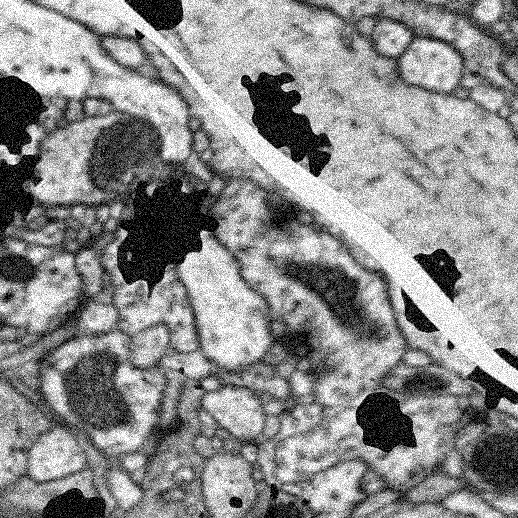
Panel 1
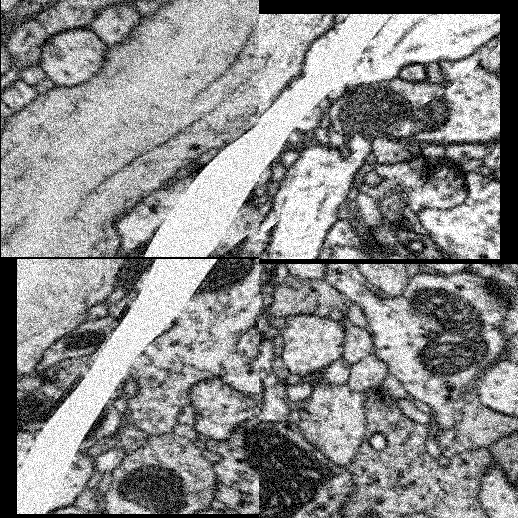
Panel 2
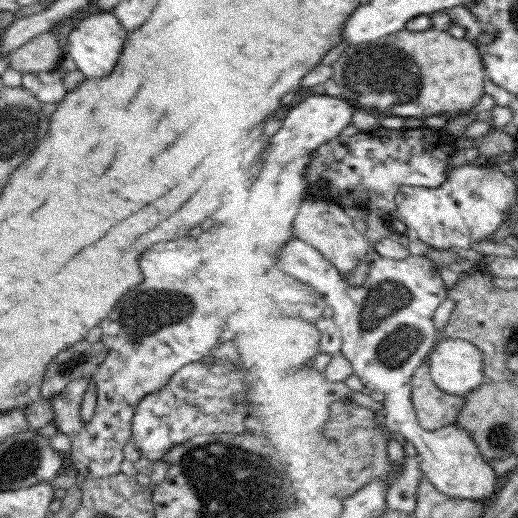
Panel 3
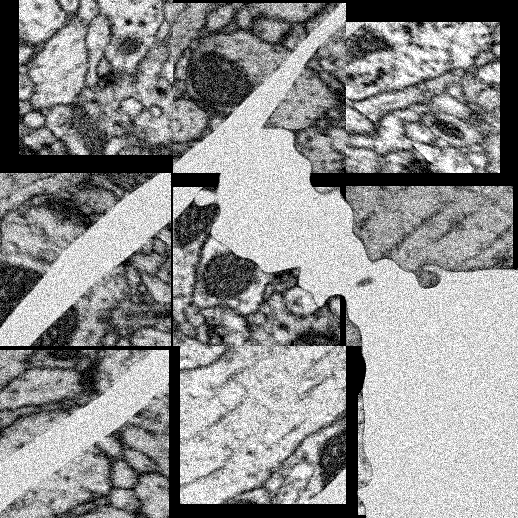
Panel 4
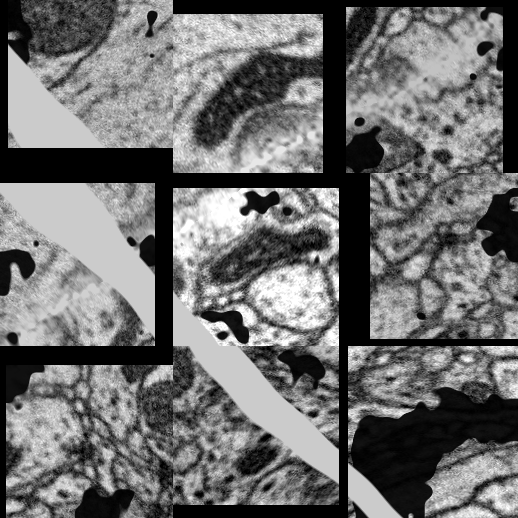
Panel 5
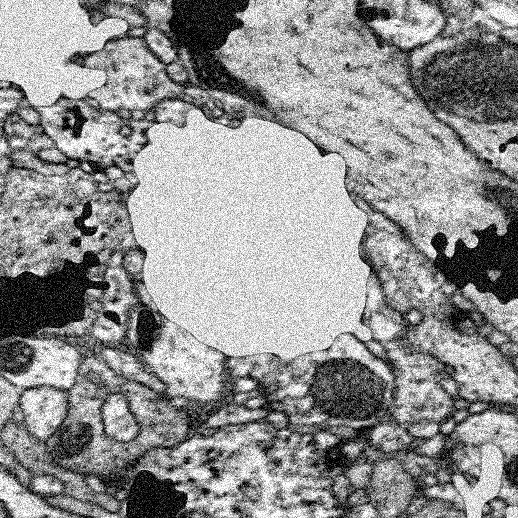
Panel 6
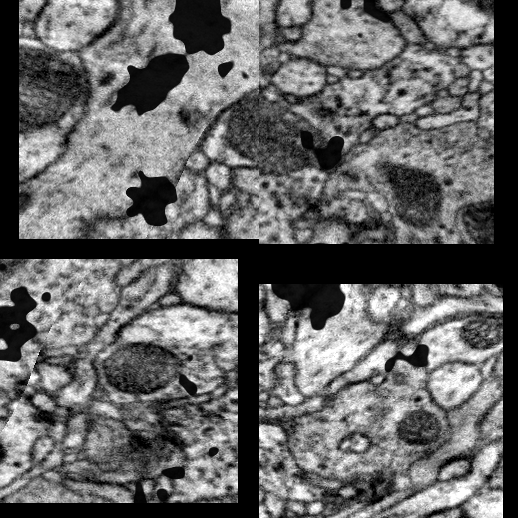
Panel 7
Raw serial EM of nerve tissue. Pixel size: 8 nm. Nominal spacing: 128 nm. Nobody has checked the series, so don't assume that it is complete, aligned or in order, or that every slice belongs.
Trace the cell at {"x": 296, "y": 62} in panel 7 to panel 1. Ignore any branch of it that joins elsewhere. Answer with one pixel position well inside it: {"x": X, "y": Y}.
{"x": 226, "y": 313}

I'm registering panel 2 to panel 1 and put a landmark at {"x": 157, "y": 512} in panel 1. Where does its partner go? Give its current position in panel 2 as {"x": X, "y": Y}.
{"x": 410, "y": 459}

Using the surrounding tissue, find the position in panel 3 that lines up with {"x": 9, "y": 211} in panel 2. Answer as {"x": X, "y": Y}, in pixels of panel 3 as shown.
{"x": 41, "y": 219}

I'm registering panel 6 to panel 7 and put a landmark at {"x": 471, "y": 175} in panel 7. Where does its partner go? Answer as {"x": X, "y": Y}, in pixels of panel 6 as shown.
{"x": 3, "y": 235}

